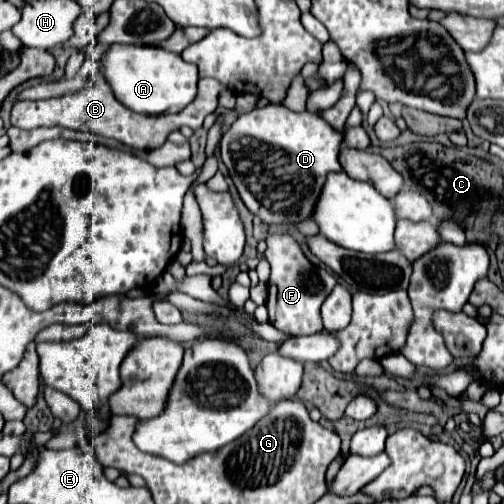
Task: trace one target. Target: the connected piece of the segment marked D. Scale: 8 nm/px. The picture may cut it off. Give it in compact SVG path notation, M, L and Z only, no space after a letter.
M265 105L239 115L229 125L229 129L223 133L219 143L219 157L225 163L229 177L233 179L239 191L241 201L247 205L247 209L253 215L259 215L261 221L265 223L285 223L285 221L297 223L311 217L327 173L341 171L339 165L341 141L343 135L315 113L309 111L297 113L283 105Z

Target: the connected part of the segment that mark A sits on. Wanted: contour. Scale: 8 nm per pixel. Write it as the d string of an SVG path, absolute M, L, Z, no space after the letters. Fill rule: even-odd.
M109 45L101 57L101 73L123 105L145 115L181 111L193 101L199 81L197 65L183 61L177 53L153 45Z

